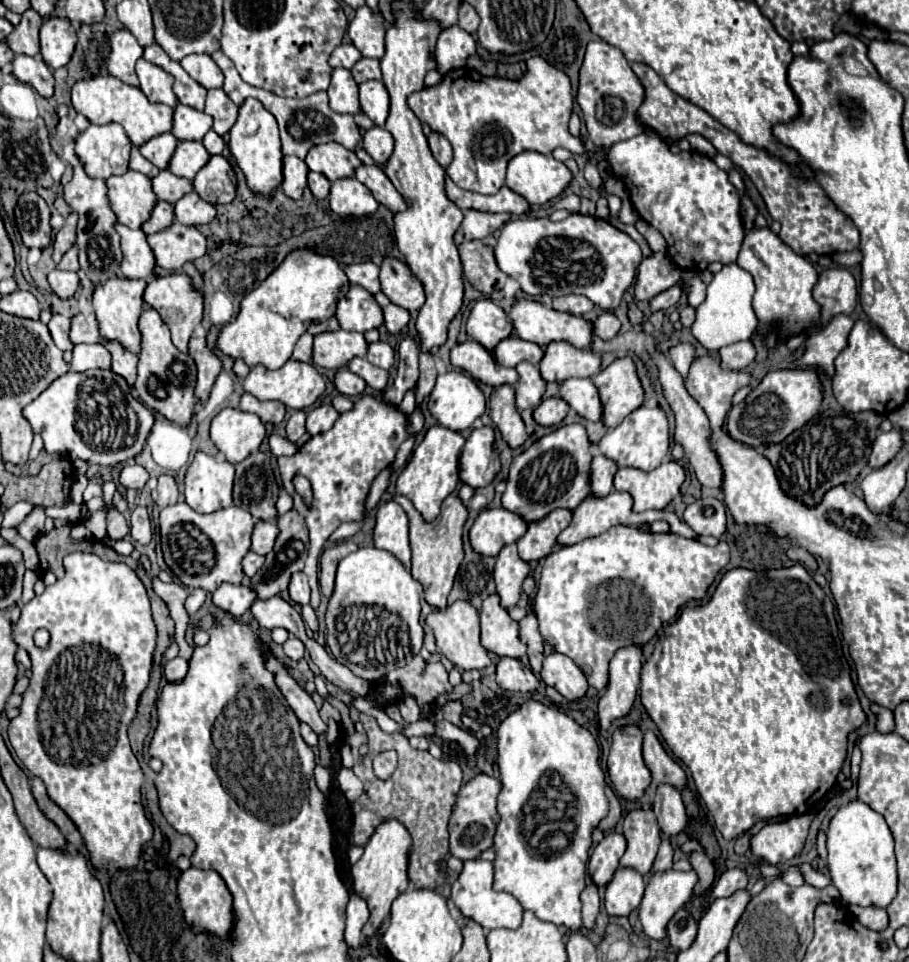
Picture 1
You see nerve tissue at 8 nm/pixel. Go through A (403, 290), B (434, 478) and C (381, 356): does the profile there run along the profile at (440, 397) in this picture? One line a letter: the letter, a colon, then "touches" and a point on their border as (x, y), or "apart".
A: apart
B: touches (446, 427)
C: apart

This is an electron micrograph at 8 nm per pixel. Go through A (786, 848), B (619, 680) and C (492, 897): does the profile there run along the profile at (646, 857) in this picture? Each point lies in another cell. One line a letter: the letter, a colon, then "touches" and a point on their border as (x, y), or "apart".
A: apart
B: apart
C: apart

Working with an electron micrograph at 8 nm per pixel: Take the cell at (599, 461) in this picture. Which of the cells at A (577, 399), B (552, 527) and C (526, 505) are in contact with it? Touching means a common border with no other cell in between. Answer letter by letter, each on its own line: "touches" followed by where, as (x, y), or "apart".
A: apart
B: apart
C: touches (590, 473)

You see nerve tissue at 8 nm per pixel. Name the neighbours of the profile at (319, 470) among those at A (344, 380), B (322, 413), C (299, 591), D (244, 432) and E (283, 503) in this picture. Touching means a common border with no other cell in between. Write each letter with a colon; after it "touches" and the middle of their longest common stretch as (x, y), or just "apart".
A: touches (360, 395)
B: touches (328, 429)
C: touches (309, 586)
D: apart
E: touches (289, 495)

